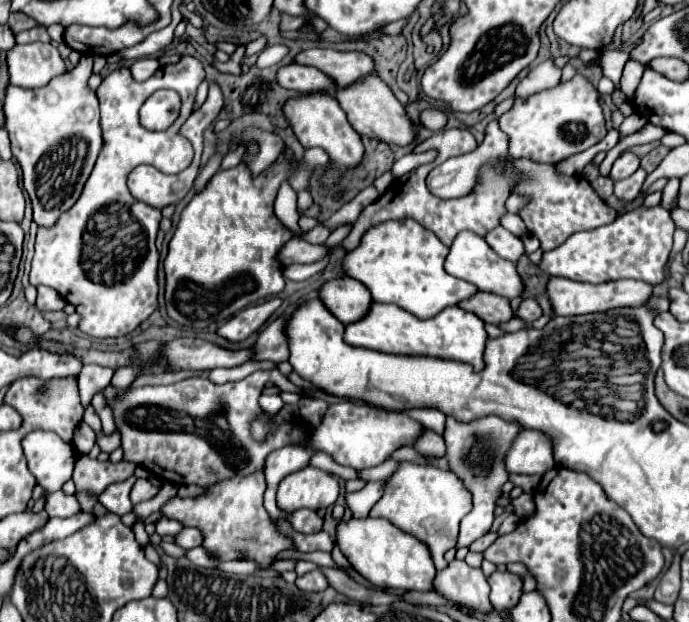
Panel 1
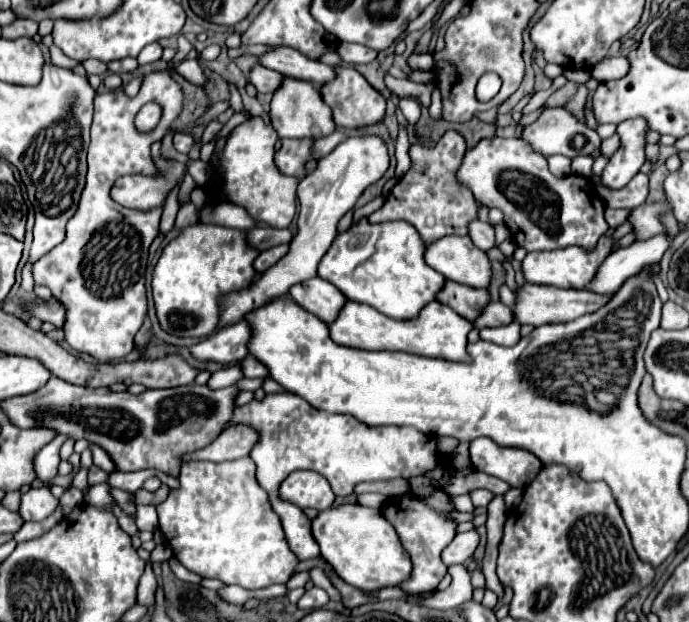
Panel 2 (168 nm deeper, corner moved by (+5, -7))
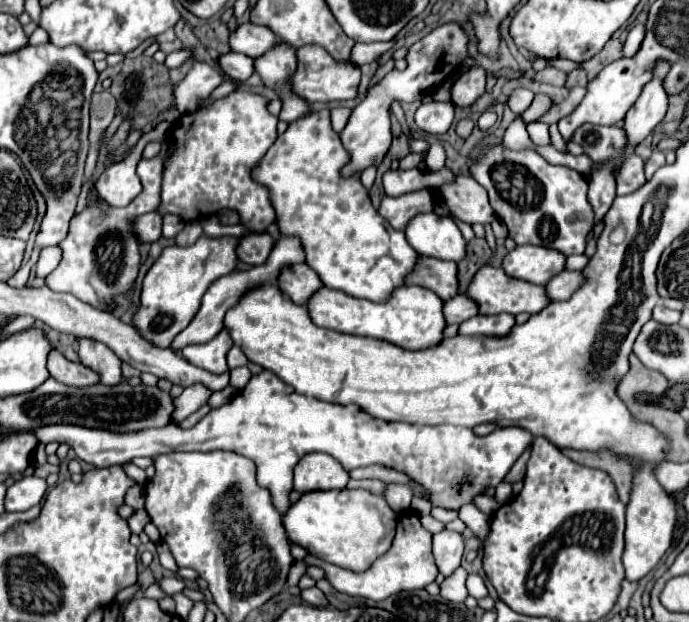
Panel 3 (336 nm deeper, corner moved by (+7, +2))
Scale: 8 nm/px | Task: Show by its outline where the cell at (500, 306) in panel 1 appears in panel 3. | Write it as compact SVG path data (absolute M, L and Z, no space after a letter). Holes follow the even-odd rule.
M419 256L415 270L407 276L407 284L423 286L427 290L433 290L441 300L451 300L459 292L457 264Z

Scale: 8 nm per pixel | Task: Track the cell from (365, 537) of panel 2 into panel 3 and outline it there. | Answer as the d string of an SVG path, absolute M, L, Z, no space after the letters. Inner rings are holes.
M319 490L307 492L295 502L285 516L285 530L291 542L301 544L309 554L341 566L351 572L363 572L389 550L395 536L397 514L389 508L383 496L367 490Z

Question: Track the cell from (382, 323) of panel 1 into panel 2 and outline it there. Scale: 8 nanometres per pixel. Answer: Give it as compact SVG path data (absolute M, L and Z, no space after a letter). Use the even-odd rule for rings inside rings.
M347 301L339 311L337 319L329 323L329 335L337 345L359 347L367 351L383 351L383 349L405 351L413 355L439 357L447 361L469 361L465 351L469 331L471 331L471 323L459 317L453 309L447 309L447 305L439 305L439 301L427 303L419 311L419 315L409 321L397 321L379 313L377 309L371 309L371 305Z

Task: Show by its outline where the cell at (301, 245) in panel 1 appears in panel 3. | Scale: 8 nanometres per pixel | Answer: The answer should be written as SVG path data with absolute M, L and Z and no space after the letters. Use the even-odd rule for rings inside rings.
M255 232L255 234L247 234L239 240L239 246L237 246L237 256L239 260L243 260L245 264L251 264L251 266L259 266L259 264L265 264L271 248L273 248L275 240L271 238L271 234L267 232Z

